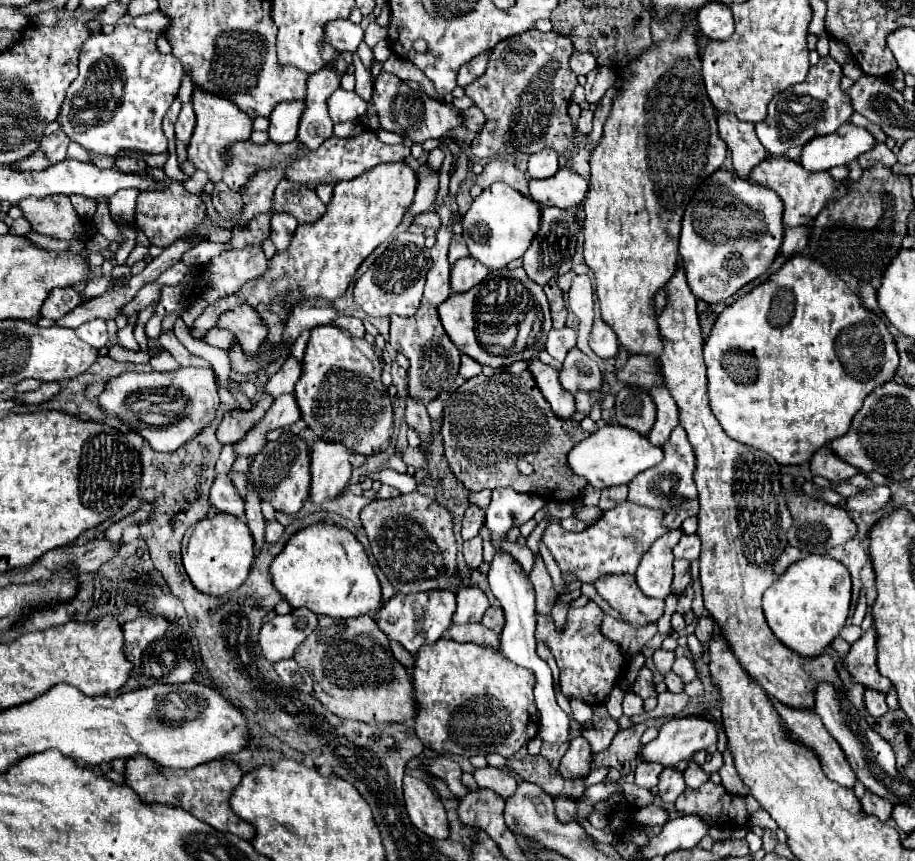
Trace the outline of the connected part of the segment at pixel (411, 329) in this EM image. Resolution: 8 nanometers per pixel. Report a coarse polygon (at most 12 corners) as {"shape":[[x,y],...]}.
{"shape":[[452,228],[430,248],[422,304],[390,318],[390,346],[410,360],[408,394],[438,398],[456,380],[460,352],[438,306],[450,296]]}

